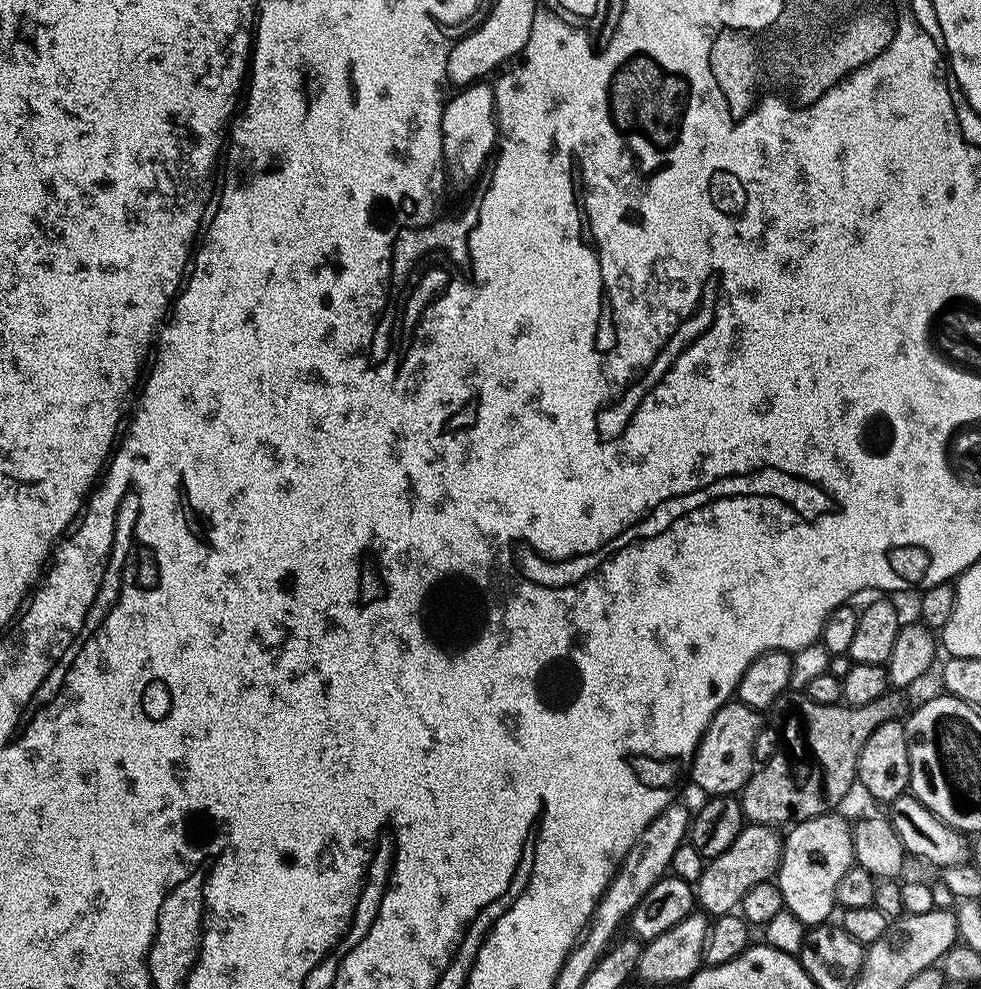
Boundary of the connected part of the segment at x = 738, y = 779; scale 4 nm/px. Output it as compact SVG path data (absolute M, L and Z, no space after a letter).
M733 698L710 718L710 726L706 726L690 765L692 780L704 791L705 797L736 796L743 792L758 764L756 743L760 740L760 716L757 709Z

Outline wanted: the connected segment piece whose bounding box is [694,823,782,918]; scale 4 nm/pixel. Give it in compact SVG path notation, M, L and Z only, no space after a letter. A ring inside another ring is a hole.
M745 823L738 838L734 838L734 843L725 852L705 863L702 878L696 880L694 891L697 905L709 917L715 918L728 912L736 912L750 886L758 886L758 882L775 877L782 847L781 833L776 832L779 831L767 824Z

